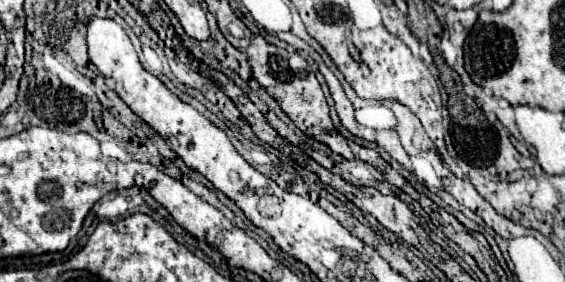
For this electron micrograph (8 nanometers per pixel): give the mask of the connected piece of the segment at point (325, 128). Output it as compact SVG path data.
M251 36L251 44L249 48L245 48L245 52L249 56L249 64L259 84L269 92L269 96L277 100L281 110L285 110L285 114L295 122L295 126L307 136L313 136L315 140L327 144L333 152L341 154L343 158L353 160L353 142L345 140L333 126L323 90L319 88L319 82L311 72L309 64L297 52L287 52L279 46L267 44L261 36Z

